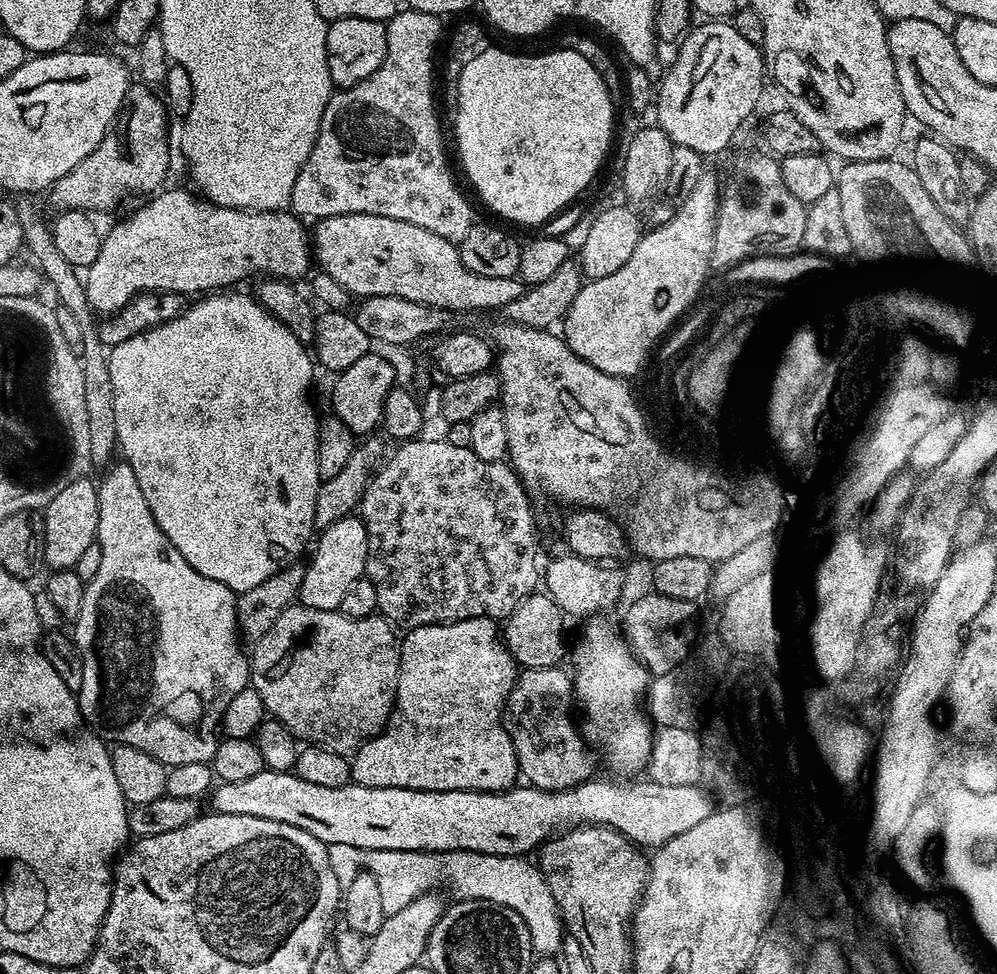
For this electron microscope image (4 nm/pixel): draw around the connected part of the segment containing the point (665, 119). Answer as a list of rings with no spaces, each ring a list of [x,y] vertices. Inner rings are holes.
[[[700,22],[683,37],[680,53],[668,68],[664,81],[654,92],[655,123],[672,139],[675,146],[690,146],[705,158],[716,156],[735,136],[740,123],[752,112],[760,87],[766,80],[764,53],[754,42],[746,42],[730,22]]]

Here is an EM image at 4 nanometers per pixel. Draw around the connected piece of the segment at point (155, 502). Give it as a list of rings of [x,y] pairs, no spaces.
[[[228,290],[223,294],[208,294],[187,305],[173,320],[167,320],[142,334],[121,344],[111,345],[108,352],[110,383],[114,385],[114,426],[116,442],[121,457],[134,470],[138,486],[142,486],[142,498],[154,514],[154,522],[166,534],[172,544],[198,574],[222,582],[234,593],[251,590],[261,585],[271,575],[297,561],[304,547],[314,536],[313,519],[315,516],[316,491],[320,488],[322,477],[316,466],[316,429],[318,415],[308,401],[308,391],[312,388],[312,368],[314,360],[305,345],[276,316],[266,311],[259,300],[251,295],[243,296],[240,290]]]

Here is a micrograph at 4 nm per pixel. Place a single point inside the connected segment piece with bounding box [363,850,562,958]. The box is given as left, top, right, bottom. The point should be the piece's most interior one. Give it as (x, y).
(505, 882)

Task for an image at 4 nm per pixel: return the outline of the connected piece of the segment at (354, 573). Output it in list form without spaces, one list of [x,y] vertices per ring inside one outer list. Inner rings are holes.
[[[349,514],[336,520],[323,529],[315,541],[316,553],[312,561],[307,561],[305,578],[302,580],[298,600],[305,608],[314,610],[337,611],[348,587],[356,579],[364,576],[364,562],[368,557],[368,539],[364,530],[364,523],[359,515]]]

